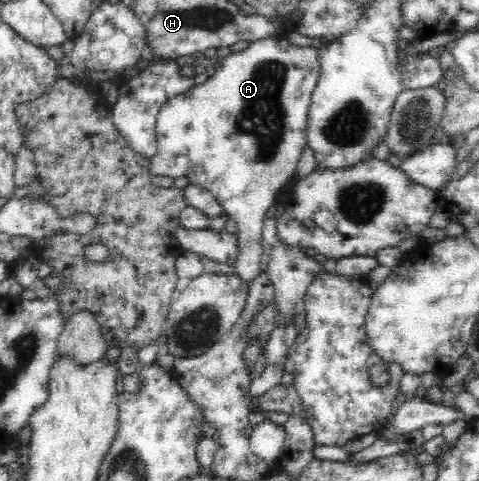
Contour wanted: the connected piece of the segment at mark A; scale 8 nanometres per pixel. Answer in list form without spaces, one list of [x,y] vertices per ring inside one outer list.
[[[284,34],[277,37],[269,37],[263,40],[257,40],[249,44],[249,47],[243,52],[236,54],[230,53],[226,58],[219,59],[215,65],[216,72],[203,85],[195,85],[179,96],[171,98],[161,108],[156,120],[156,137],[158,140],[157,150],[150,158],[149,171],[151,176],[167,176],[174,180],[185,177],[189,180],[190,185],[201,186],[206,188],[224,208],[224,212],[237,223],[236,235],[239,239],[239,252],[234,267],[236,275],[241,281],[249,284],[260,273],[259,260],[261,260],[261,229],[265,220],[265,212],[269,206],[274,205],[275,197],[279,194],[281,188],[286,187],[289,181],[294,177],[297,165],[306,147],[306,124],[308,111],[310,108],[313,91],[321,78],[321,66],[319,63],[317,48],[307,46],[300,48],[292,46],[291,42],[286,39]]]

